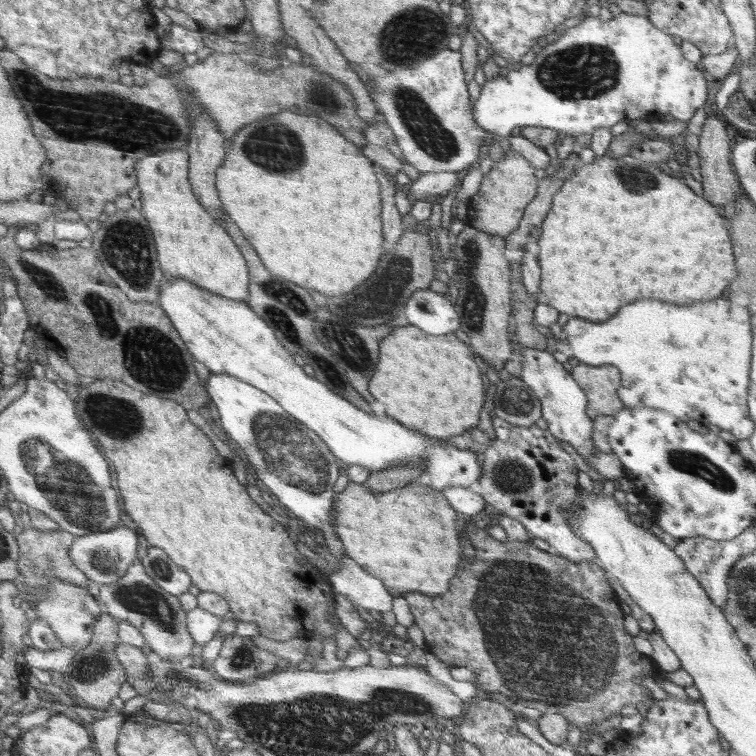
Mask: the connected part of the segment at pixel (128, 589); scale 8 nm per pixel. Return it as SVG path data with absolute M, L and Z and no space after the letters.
M143 564L129 566L126 574L116 582L100 585L99 599L106 604L107 613L115 619L131 622L145 638L146 645L162 659L182 660L190 656L194 642L187 629L187 611L182 608L177 596L162 590L145 573Z

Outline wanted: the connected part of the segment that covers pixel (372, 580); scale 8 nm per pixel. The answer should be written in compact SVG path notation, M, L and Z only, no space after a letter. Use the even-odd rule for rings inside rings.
M343 554L340 564L340 571L329 576L334 594L343 594L352 604L368 611L382 613L392 609L393 596L381 580L368 574L347 554Z

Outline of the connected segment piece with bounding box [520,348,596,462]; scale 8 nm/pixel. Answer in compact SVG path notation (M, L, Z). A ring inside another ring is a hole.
M552 348L536 350L523 349L520 356L521 379L527 384L541 403L541 422L568 447L586 462L596 450L593 438L593 419L586 414L588 407L586 394L580 389L574 377L552 356Z

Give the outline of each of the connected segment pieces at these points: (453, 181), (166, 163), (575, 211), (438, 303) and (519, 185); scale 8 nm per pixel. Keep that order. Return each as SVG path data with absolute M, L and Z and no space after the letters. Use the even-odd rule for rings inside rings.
M455 172L421 173L418 179L411 182L408 196L412 196L414 202L428 200L436 194L446 195L458 184L460 184L460 179L458 179L458 173Z
M186 148L154 153L136 164L141 211L156 240L157 260L166 278L186 280L202 290L246 302L249 298L248 262L219 220L201 203L189 183L189 152Z
M629 154L620 158L606 156L595 157L592 164L581 163L577 171L561 184L561 190L554 196L549 214L541 226L541 236L535 246L538 254L542 280L539 283L539 291L546 294L544 303L556 308L559 313L570 317L577 317L588 321L608 320L616 314L618 308L640 300L640 298L652 298L652 300L666 300L672 304L694 304L694 302L706 302L714 300L722 294L722 290L736 278L736 262L732 256L732 244L728 236L728 228L724 226L724 218L718 216L718 210L706 202L706 199L698 198L692 194L692 190L680 182L680 176L669 170L661 169L650 163L642 162Z
M418 290L404 305L402 316L408 325L416 326L426 334L442 336L459 328L457 312L445 295L432 290Z
M514 150L508 151L493 164L490 172L484 174L478 192L470 198L466 224L479 231L500 235L502 238L508 236L520 226L525 208L537 196L540 181L541 174L526 157Z

